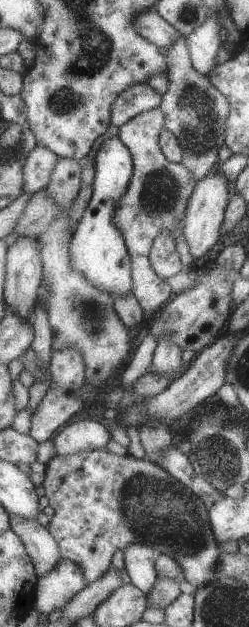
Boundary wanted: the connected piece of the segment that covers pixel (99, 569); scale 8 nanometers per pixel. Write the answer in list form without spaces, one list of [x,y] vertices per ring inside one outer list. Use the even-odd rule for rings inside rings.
[[[108,449],[94,450],[91,452],[83,451],[77,454],[70,455],[55,455],[55,457],[47,464],[47,475],[44,481],[47,497],[50,499],[51,506],[55,509],[56,515],[52,519],[49,526],[53,536],[59,541],[62,548],[63,558],[75,561],[78,565],[83,567],[86,572],[88,583],[97,582],[102,579],[113,566],[113,557],[119,549],[125,551],[136,544],[152,546],[158,554],[168,554],[180,562],[182,569],[185,571],[187,580],[199,591],[207,588],[213,581],[218,579],[220,571],[220,563],[223,549],[219,546],[220,542],[215,534],[215,529],[212,527],[212,520],[210,517],[211,508],[206,501],[200,496],[197,496],[184,482],[176,479],[166,468],[160,464],[153,462],[151,459],[144,457],[137,459],[133,455],[119,456],[111,453]]]

